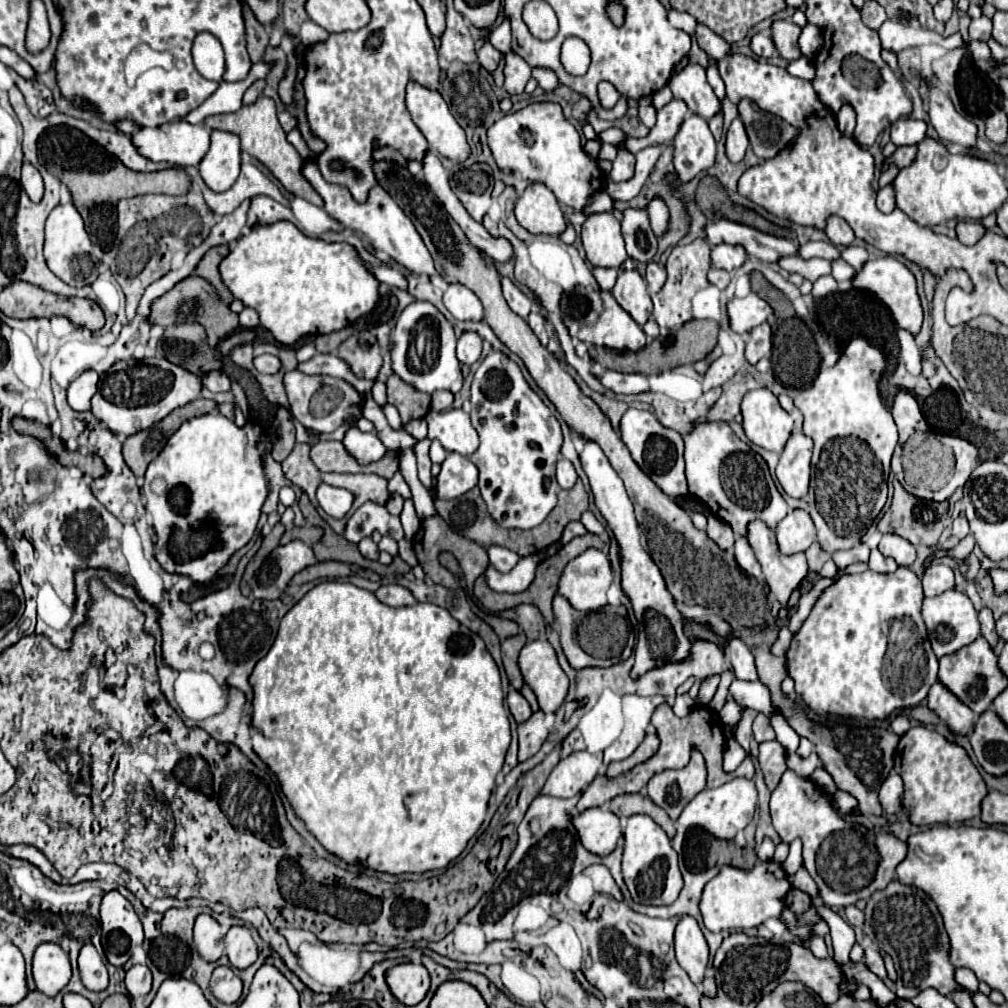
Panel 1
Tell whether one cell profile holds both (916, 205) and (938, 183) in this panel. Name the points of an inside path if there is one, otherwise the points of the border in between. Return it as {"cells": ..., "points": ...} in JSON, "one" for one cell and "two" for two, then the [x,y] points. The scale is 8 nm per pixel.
{"cells":"one","points":[[926,194]]}

